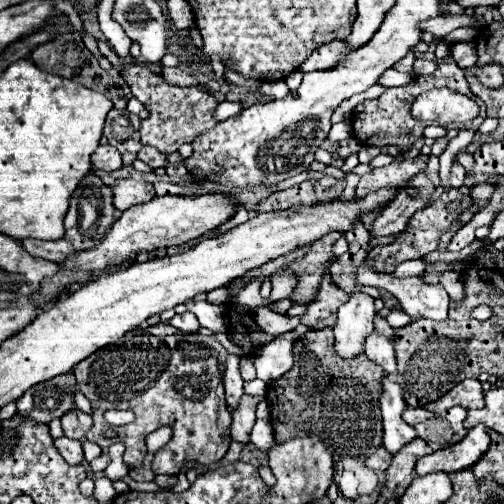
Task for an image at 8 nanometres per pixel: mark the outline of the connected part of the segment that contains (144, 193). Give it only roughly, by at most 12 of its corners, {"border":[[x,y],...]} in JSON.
{"border":[[118,180],[114,206],[124,212],[156,196],[150,182]]}

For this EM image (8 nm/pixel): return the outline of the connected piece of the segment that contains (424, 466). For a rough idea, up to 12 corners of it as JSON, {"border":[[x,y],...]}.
{"border":[[486,426],[422,456],[416,474],[472,468],[488,450]]}

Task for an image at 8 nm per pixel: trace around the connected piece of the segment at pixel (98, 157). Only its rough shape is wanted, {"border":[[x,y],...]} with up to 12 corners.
{"border":[[110,144],[98,146],[92,164],[112,172],[122,168],[122,156]]}

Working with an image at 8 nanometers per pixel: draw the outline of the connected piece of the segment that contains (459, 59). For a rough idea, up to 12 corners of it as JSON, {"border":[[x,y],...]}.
{"border":[[472,42],[450,48],[456,64],[466,70],[476,66],[476,48]]}

